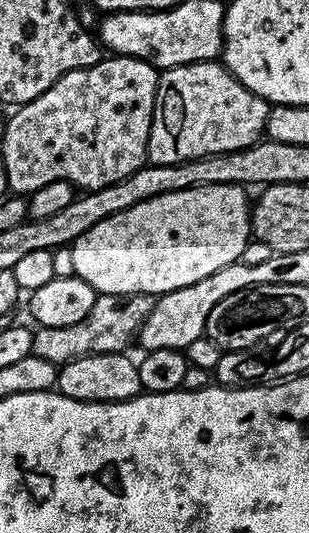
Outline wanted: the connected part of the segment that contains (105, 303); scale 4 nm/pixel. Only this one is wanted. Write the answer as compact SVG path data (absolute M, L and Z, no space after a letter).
M143 293L98 294L95 305L91 305L91 313L87 313L83 321L78 321L75 325L37 327L33 332L33 354L43 357L43 361L60 365L84 355L124 352L125 346L140 336L143 321L147 321L147 313L151 313L154 302L154 296Z

